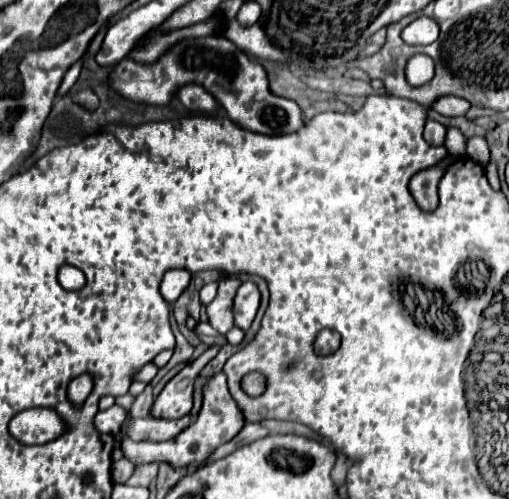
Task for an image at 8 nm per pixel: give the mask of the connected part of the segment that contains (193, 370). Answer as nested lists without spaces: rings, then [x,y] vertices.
[[[220,345],[210,347],[204,351],[194,363],[186,365],[176,377],[172,377],[162,393],[154,399],[154,405],[150,409],[150,415],[156,419],[182,419],[192,409],[192,391],[194,391],[194,379],[200,373],[200,369],[216,357],[220,351]]]

